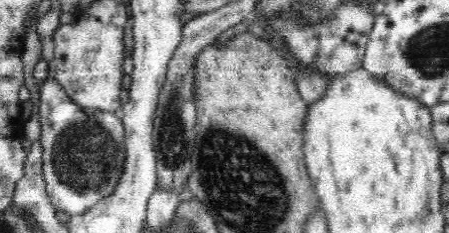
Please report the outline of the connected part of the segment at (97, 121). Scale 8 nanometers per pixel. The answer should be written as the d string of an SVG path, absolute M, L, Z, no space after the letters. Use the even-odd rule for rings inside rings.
M46 78L39 85L39 120L42 123L42 170L46 193L53 208L75 216L95 207L101 199L113 194L125 166L125 131L119 113L99 108L81 107L69 98L65 89L53 78Z

